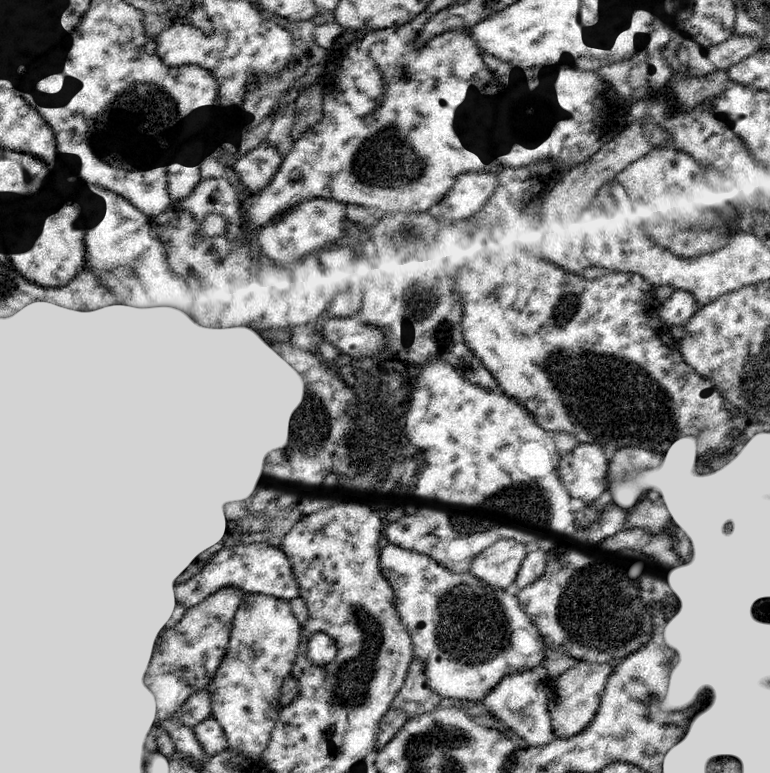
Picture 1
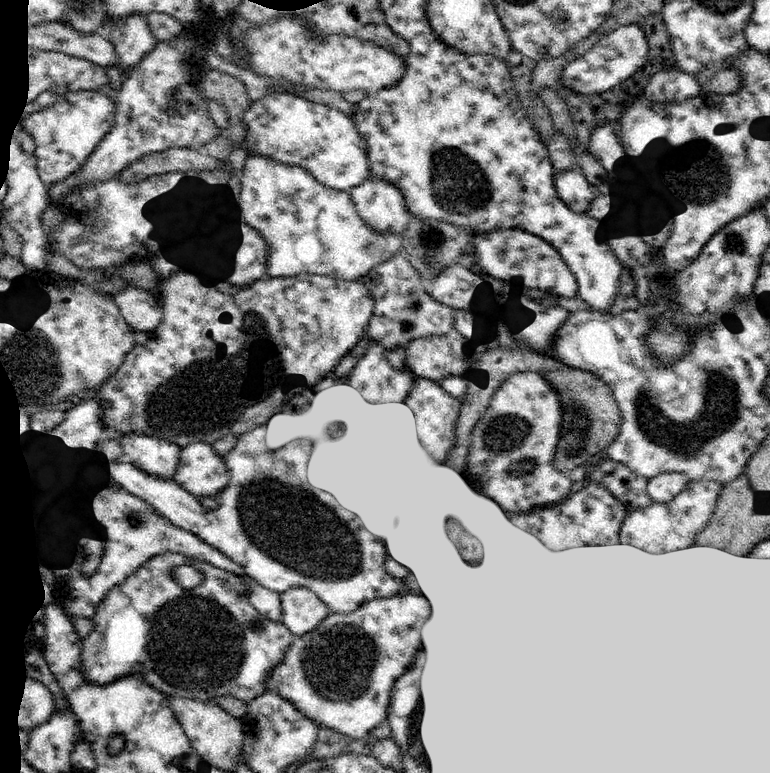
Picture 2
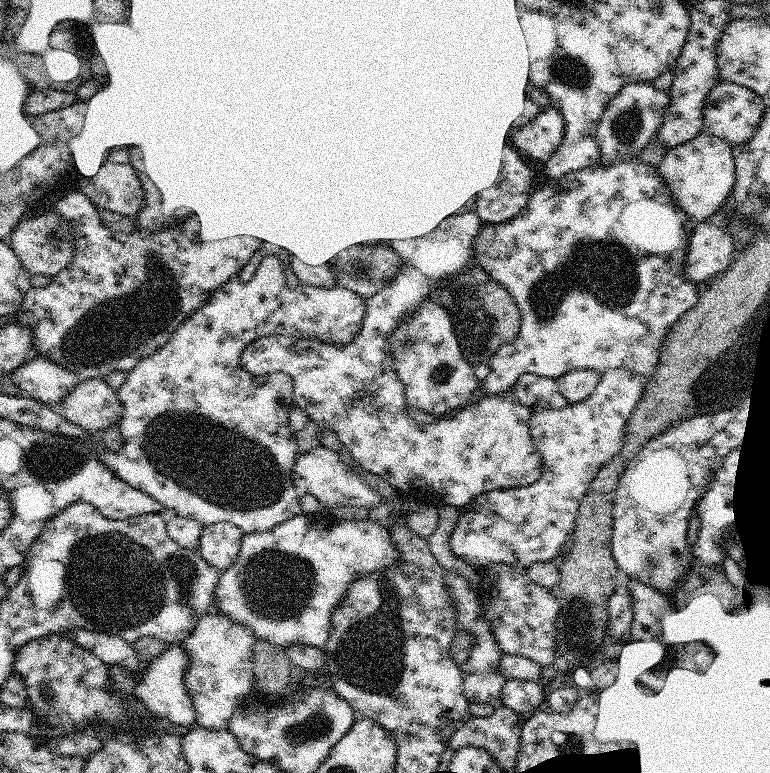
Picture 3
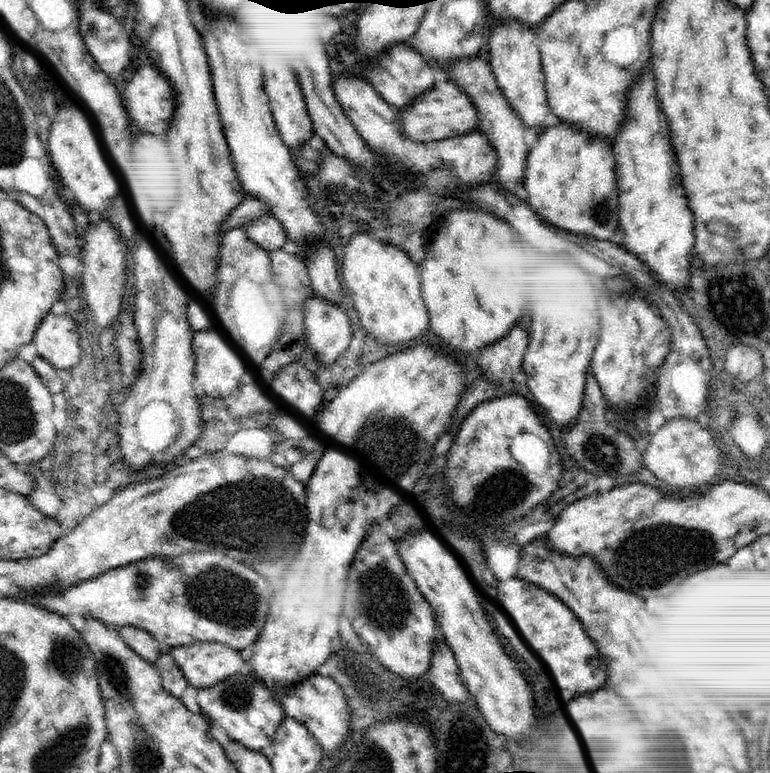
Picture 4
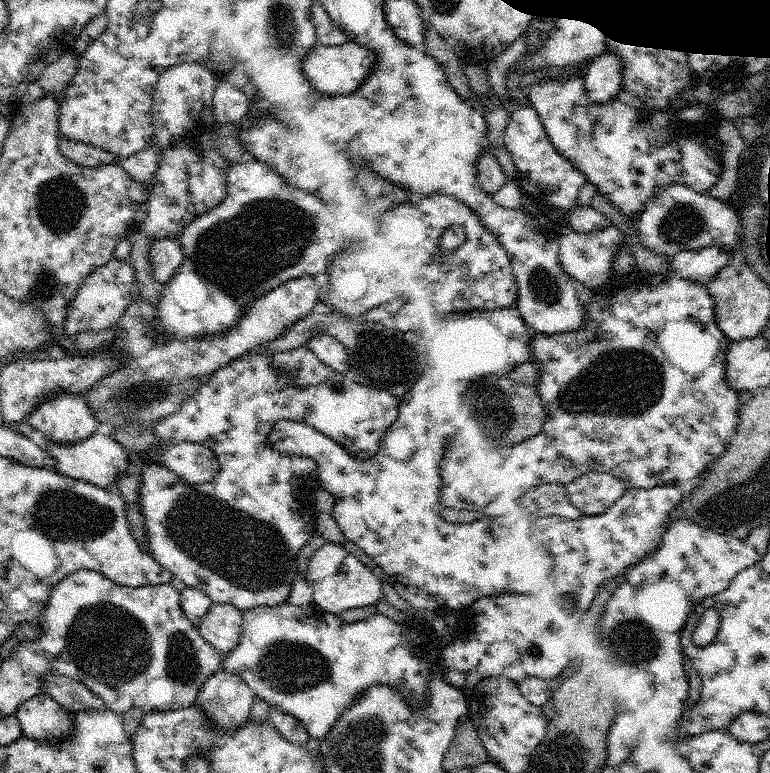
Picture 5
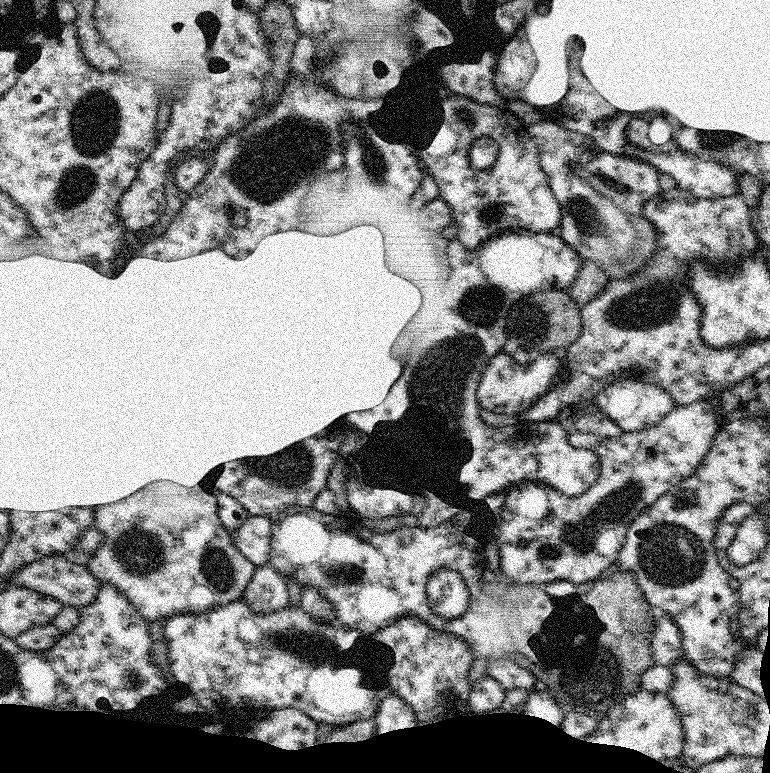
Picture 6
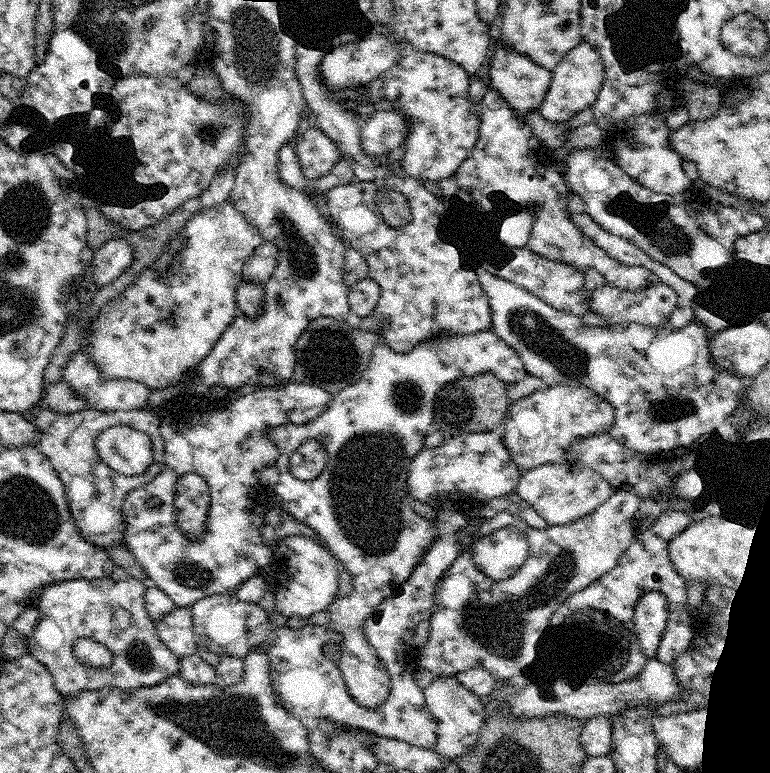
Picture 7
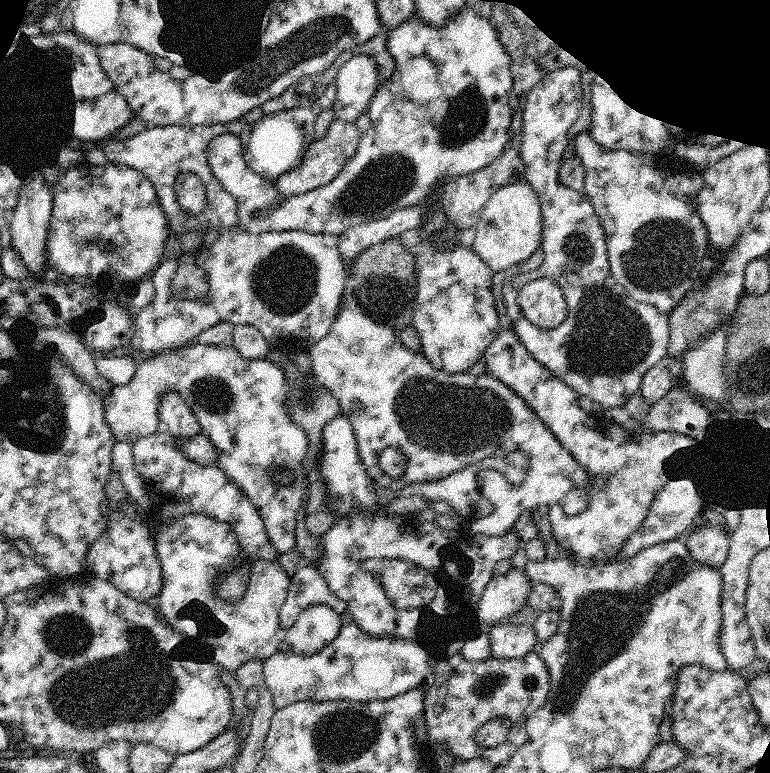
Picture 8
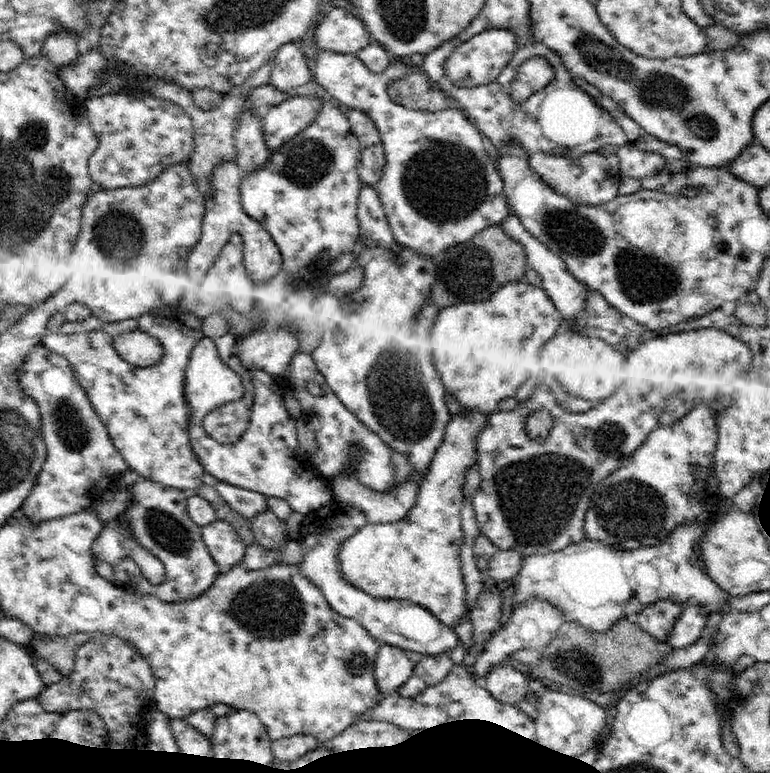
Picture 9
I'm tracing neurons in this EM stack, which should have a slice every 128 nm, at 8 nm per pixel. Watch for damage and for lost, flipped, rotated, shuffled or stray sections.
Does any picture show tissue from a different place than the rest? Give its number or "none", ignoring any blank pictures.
4

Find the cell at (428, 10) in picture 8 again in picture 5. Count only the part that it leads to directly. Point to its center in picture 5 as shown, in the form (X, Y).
(752, 365)

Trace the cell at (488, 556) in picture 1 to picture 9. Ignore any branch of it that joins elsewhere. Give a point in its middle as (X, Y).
(226, 547)

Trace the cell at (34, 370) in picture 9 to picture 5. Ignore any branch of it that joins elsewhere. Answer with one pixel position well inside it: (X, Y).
(28, 528)

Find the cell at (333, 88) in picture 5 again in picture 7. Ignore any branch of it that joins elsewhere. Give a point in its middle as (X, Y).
(354, 63)

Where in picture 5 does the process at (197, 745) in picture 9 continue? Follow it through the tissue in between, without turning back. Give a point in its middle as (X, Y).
(94, 771)

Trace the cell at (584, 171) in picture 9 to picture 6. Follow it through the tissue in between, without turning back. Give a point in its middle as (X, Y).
(629, 183)

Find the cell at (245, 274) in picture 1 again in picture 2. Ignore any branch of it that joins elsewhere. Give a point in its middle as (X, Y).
(644, 280)

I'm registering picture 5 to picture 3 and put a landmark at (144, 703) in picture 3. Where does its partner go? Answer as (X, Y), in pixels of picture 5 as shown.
(128, 770)

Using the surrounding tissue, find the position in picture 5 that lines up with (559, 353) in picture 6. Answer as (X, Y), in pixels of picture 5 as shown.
(523, 437)

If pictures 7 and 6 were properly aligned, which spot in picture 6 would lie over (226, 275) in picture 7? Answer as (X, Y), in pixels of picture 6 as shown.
(299, 188)

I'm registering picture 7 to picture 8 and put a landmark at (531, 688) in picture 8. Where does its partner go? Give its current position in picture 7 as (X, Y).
(141, 673)

